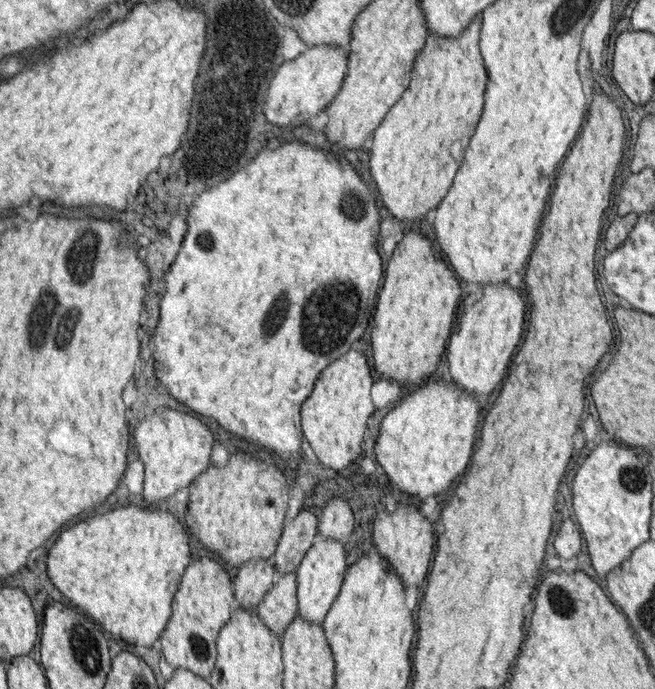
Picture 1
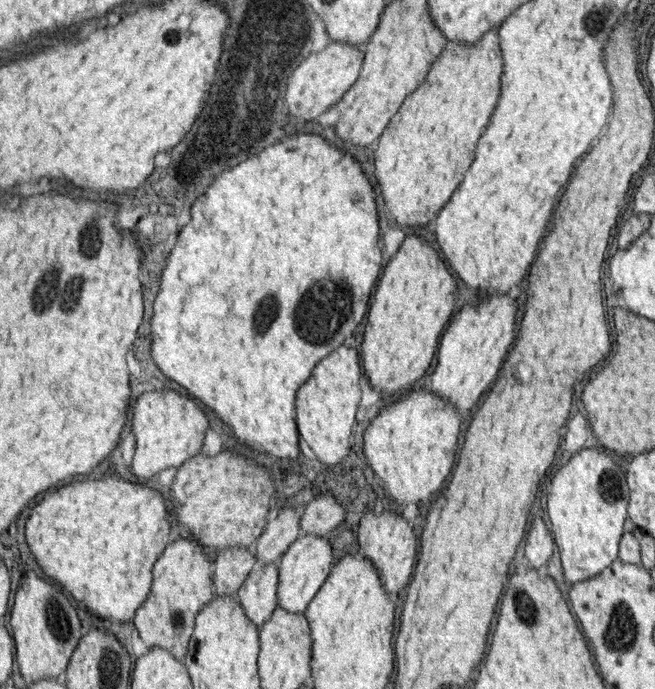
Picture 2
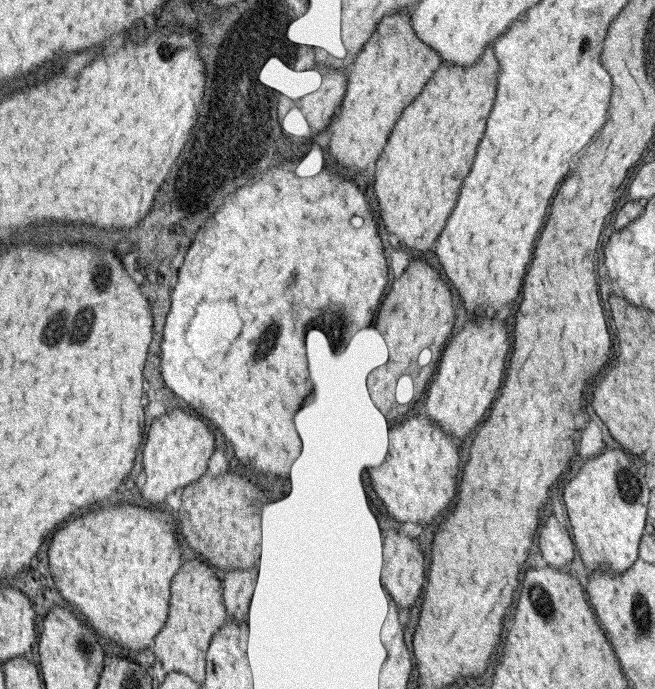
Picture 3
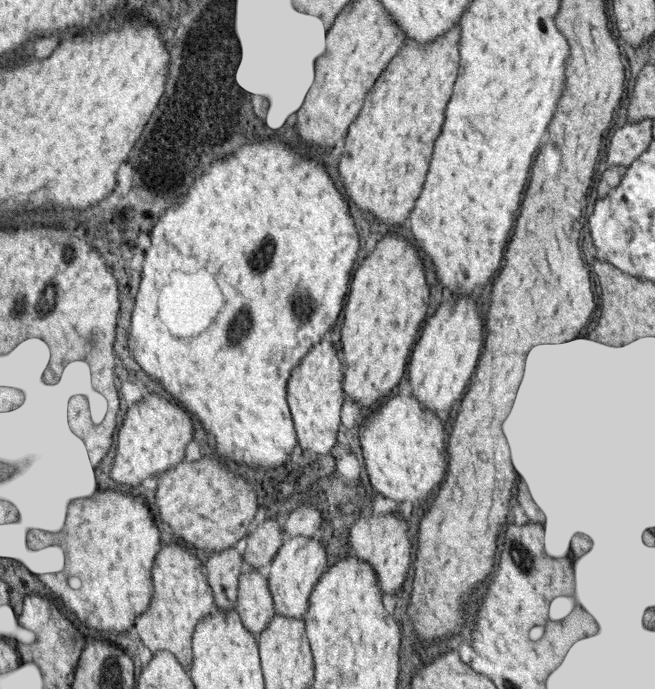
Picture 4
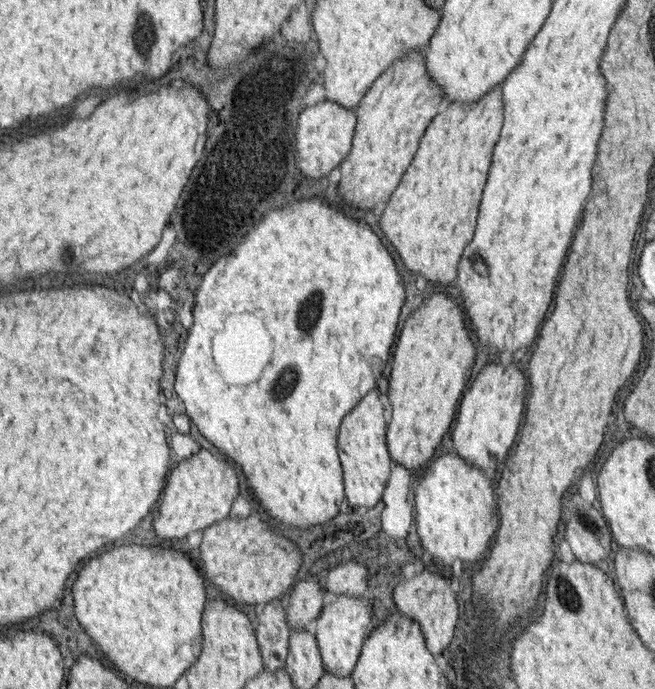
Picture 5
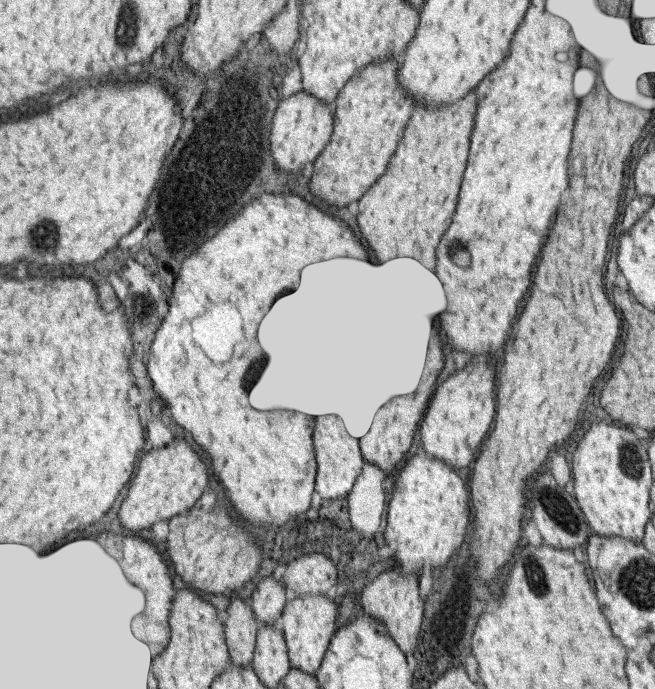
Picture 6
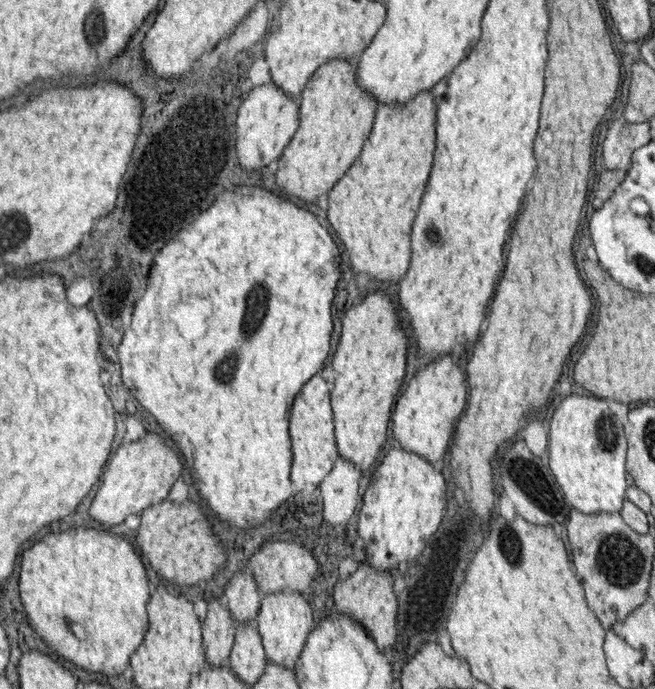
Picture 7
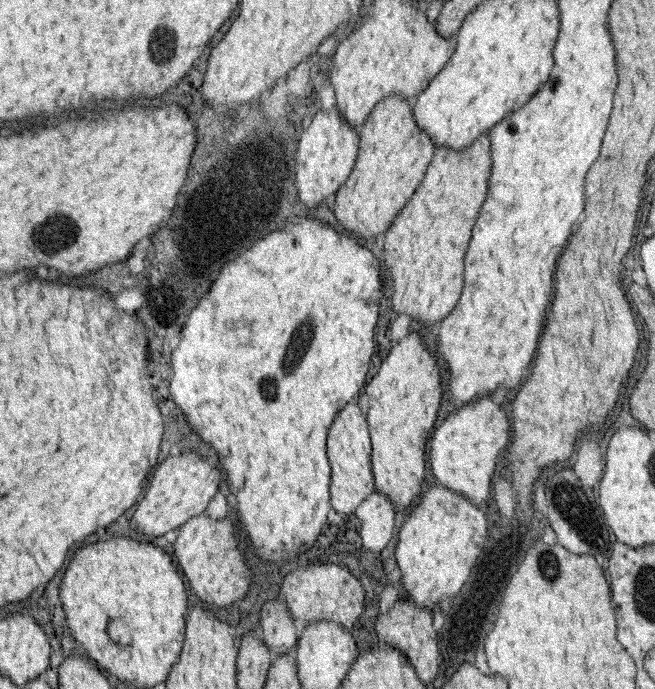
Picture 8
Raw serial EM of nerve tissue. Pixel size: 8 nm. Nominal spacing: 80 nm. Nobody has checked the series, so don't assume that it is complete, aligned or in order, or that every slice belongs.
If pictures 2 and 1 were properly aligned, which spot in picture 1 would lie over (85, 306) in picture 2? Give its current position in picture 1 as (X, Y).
(80, 347)

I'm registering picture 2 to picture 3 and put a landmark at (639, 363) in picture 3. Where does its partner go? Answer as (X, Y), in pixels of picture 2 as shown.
(636, 365)

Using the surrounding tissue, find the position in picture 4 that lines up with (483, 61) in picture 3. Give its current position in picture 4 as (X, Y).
(449, 24)

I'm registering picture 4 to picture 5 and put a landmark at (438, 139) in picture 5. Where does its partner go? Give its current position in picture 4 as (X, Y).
(391, 94)

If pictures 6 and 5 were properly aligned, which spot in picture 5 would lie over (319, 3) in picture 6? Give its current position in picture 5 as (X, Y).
(336, 19)

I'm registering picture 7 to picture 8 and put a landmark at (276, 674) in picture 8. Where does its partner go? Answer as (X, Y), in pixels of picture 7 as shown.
(241, 657)

